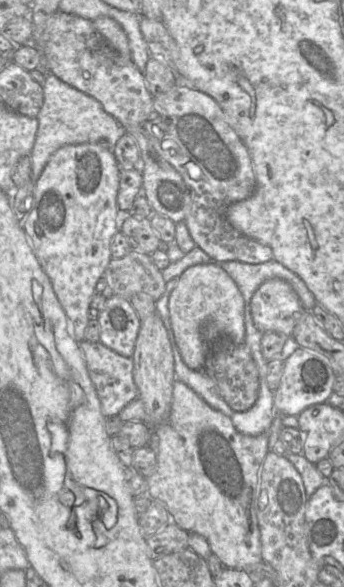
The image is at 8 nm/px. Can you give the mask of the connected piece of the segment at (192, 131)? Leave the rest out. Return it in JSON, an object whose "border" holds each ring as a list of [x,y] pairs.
{"border":[[[187,83],[153,97],[153,110],[143,127],[157,152],[182,176],[193,194],[193,206],[184,220],[196,247],[214,261],[260,264],[274,259],[271,247],[236,230],[227,220],[227,208],[255,190],[256,173],[246,144],[210,95]]]}

